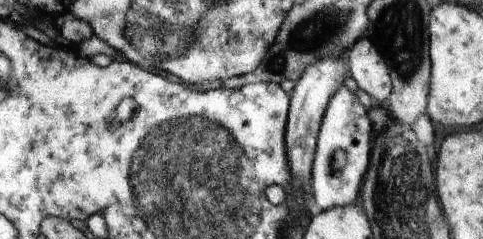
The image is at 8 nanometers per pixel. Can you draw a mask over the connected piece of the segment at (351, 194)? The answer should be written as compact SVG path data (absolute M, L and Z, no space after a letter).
M343 84L334 92L327 105L318 134L317 154L312 170L311 190L315 202L310 210L311 216L333 207L350 205L357 200L359 186L370 168L369 154L373 154L371 119L367 116L367 110Z

